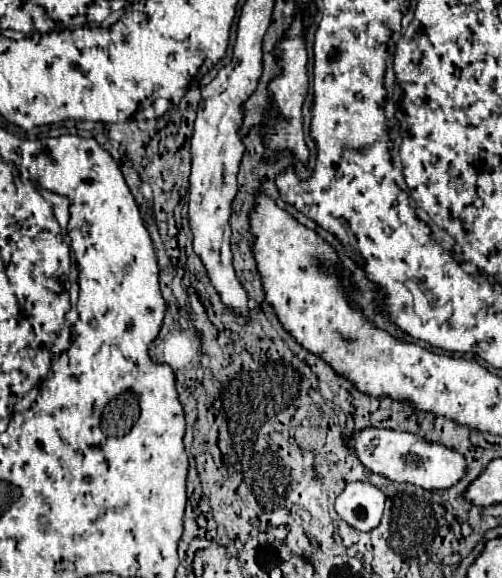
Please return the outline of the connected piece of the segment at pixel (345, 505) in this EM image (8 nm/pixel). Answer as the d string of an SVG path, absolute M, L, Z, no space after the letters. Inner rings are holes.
M355 481L335 501L337 515L357 531L371 531L383 515L385 495L367 481Z

